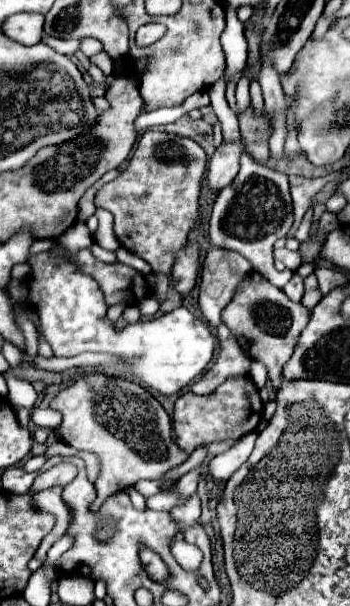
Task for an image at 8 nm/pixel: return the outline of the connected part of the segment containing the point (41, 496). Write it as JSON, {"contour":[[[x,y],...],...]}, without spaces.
{"contour":[[[51,487],[47,491],[39,491],[33,495],[33,507],[39,509],[39,511],[45,511],[45,513],[51,513],[55,515],[55,525],[53,529],[43,537],[35,557],[39,557],[43,563],[47,559],[47,551],[49,547],[65,535],[65,529],[67,529],[67,523],[69,523],[69,511],[67,511],[67,505],[63,503],[61,499],[61,487]]]}

